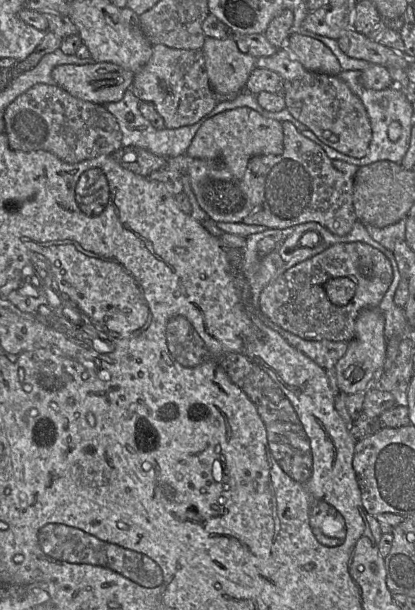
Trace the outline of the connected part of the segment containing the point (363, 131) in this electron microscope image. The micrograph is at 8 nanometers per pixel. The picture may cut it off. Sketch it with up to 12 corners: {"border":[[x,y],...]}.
{"border":[[339,76],[287,81],[289,113],[353,158],[372,140],[360,98]]}

